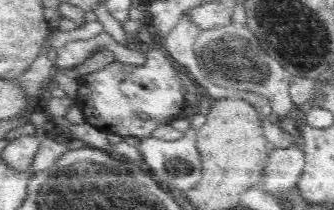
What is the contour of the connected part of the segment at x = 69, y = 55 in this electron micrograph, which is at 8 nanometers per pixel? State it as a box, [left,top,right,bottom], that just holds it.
[55,30,116,71]

